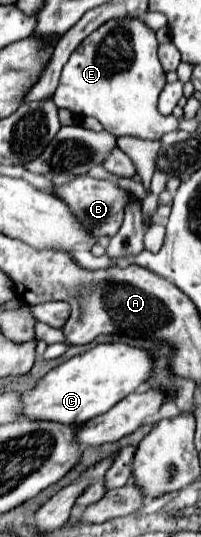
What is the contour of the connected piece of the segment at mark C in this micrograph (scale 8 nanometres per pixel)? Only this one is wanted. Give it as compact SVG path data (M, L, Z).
M98 344L92 350L70 358L50 370L36 382L34 388L20 394L20 414L32 422L60 422L68 426L84 424L86 420L108 412L118 400L130 392L144 388L152 368L152 354L128 344Z

